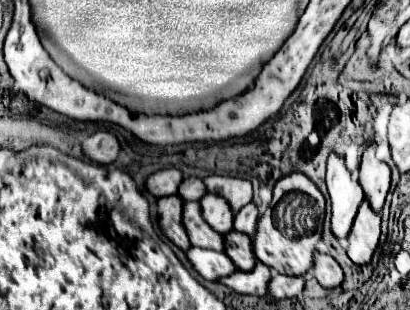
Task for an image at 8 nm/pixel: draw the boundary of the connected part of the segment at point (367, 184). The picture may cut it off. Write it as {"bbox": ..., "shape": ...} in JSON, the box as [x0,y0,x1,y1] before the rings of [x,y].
{"bbox":[358,143,392,211],"shape":[[[374,143],[364,149],[358,181],[364,189],[364,195],[370,201],[370,205],[376,211],[382,211],[382,205],[386,201],[386,195],[388,195],[388,189],[392,183],[392,175],[390,175],[390,167],[376,157],[376,145]]]}

